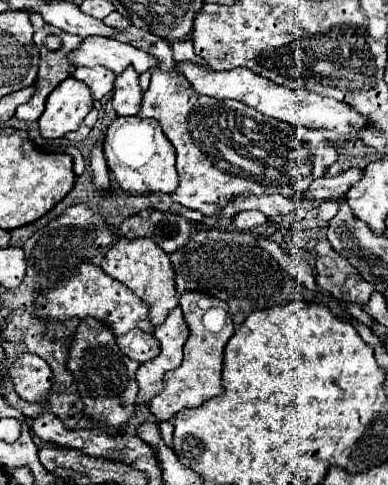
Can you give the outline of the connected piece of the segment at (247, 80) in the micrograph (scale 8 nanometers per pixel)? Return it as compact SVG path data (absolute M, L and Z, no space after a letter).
M179 62L175 66L175 72L183 74L197 94L211 96L211 98L221 98L221 100L225 100L225 98L239 100L239 102L259 110L261 114L283 120L291 126L303 126L303 128L313 128L313 130L325 128L325 130L335 130L337 134L345 136L345 134L357 134L361 128L365 128L369 124L367 116L355 112L351 106L347 106L341 100L319 96L319 94L313 94L313 92L287 90L287 88L277 86L275 82L271 82L263 76L257 76L251 70L245 70L245 68L235 68L235 70L229 70L229 72L213 72L213 70L207 70L203 66L199 66L199 64L193 64L193 62Z

